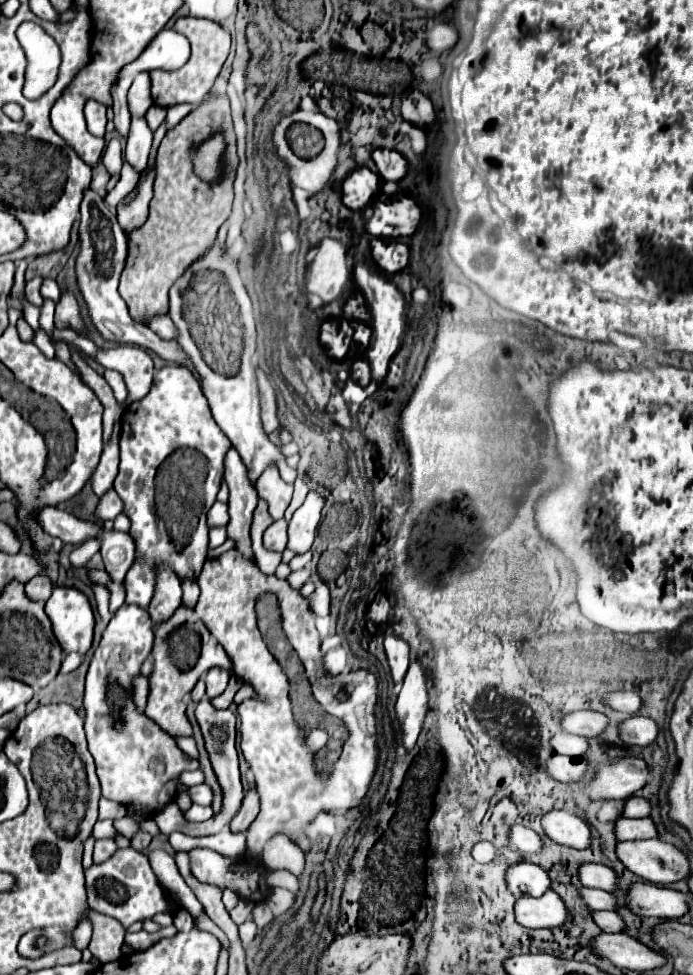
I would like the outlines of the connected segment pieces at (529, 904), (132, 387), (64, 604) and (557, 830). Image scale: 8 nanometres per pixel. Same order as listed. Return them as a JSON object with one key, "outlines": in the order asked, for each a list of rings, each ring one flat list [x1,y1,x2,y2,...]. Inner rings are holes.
{"outlines":[[[546,891,538,899,528,895,516,899,514,915,516,921,526,929,544,929,544,927,552,929,570,921,568,907,554,891]],[[64,329,62,339,80,349,84,355,94,357,98,363,102,363,104,367,118,371,128,387,128,399,124,405,130,405,134,401,140,401,152,385,152,377,154,377,154,365,150,355,146,353,146,349,142,347,114,347,108,351,98,349,90,339,76,335,72,329]],[[54,587,44,611,52,621,52,631,62,647,62,653,86,655,92,645,94,611,84,593,72,587]],[[548,811,542,815,542,829,544,833,560,843,574,849,588,849,590,847,590,825,570,813,570,811]]]}

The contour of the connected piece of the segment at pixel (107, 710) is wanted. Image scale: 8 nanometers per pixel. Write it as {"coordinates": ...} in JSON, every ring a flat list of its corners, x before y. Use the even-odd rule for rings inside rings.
{"coordinates":[[136,605,120,607,94,653,84,693,84,729,88,749,96,761,102,797,122,805,144,805,148,813,160,811,174,799,182,771,198,769,198,759,188,757,166,731,138,713,132,703,132,677,140,673,142,661,150,657,152,639,154,623,148,611]]}

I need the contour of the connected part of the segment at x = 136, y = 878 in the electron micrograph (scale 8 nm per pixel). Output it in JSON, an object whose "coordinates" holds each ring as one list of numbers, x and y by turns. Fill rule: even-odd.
{"coordinates":[[126,847,126,849,116,849,114,855,110,855,102,863,94,863,84,871,86,875,86,891,88,891,88,905,104,913,108,917,118,919,124,927,130,927,136,921,152,919,156,913,170,913,174,915,178,911,178,905,170,901,168,893,164,887,158,883,148,859,144,853]]}

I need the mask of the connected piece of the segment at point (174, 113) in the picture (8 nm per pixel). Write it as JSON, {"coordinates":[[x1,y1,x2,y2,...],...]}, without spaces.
{"coordinates":[[174,105,168,109,166,113,166,129,172,129,174,125,178,125,188,113,190,113,190,105]]}

